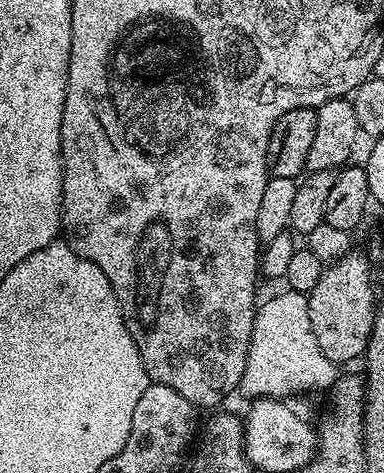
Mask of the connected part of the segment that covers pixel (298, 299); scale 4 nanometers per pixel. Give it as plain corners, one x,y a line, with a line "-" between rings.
287,289
281,292
263,305
261,302
255,312
248,359
236,390
247,401
254,401
259,397
288,399
290,395
312,388
329,389
340,376
339,366
324,355
312,333
307,294

